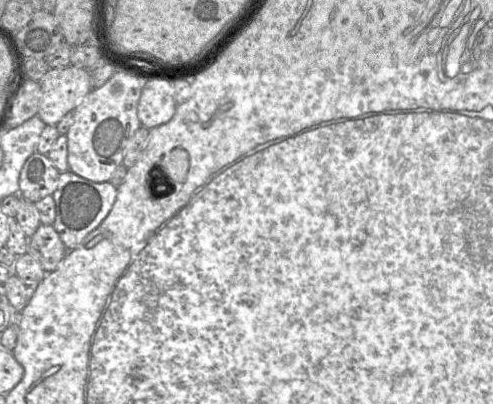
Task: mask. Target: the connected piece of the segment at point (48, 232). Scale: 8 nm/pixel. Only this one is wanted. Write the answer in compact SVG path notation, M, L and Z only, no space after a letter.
M41 224L28 240L27 254L38 260L47 273L55 271L69 251L52 225Z

